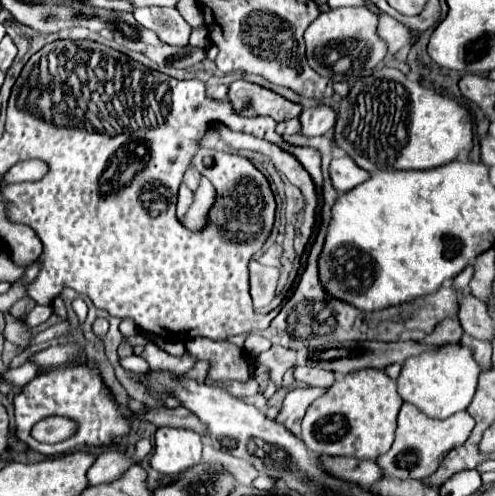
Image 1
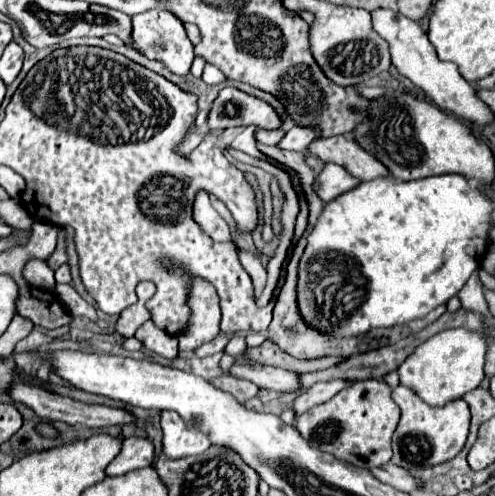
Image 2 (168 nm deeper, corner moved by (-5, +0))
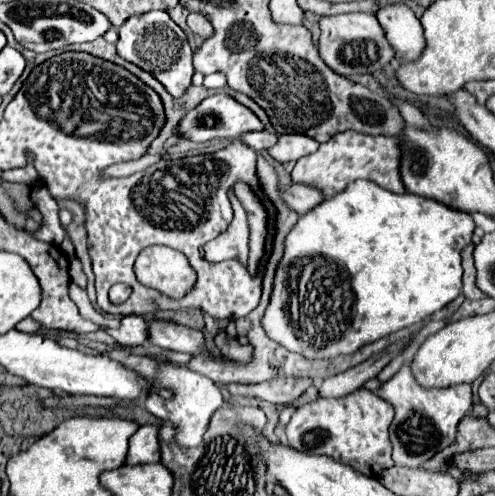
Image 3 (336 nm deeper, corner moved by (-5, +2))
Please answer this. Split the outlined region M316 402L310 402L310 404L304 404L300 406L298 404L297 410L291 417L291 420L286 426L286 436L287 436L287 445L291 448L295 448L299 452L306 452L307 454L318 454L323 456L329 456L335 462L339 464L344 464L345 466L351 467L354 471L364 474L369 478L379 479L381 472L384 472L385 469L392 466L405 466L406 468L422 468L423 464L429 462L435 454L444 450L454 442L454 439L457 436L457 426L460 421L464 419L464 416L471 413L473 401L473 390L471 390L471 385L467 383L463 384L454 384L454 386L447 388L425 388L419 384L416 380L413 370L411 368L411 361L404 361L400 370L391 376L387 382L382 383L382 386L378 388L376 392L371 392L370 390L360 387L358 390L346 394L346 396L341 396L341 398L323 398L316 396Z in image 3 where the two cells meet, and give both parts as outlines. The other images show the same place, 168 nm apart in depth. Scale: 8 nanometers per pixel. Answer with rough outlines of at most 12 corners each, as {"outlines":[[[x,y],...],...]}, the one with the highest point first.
{"outlines":[[[411,361],[375,392],[395,466],[422,468],[471,413],[467,383],[425,388]],[[363,387],[296,406],[287,445],[369,478],[395,466],[392,405]]]}

